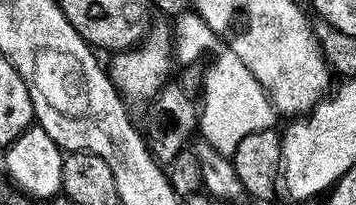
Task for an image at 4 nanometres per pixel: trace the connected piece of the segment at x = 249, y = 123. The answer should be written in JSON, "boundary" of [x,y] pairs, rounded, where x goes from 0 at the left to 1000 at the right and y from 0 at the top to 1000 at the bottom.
{"boundary":[[[643,234],[626,244],[576,341],[570,478],[565,459],[553,615],[559,644],[567,644],[562,659],[573,688],[610,722],[624,756],[646,766],[663,737],[666,702],[688,663],[705,644],[764,629],[775,610],[778,546],[761,502],[761,483],[733,429],[733,410],[722,405],[722,380],[711,371],[699,332],[688,327],[688,312],[677,307],[666,263]]]}

